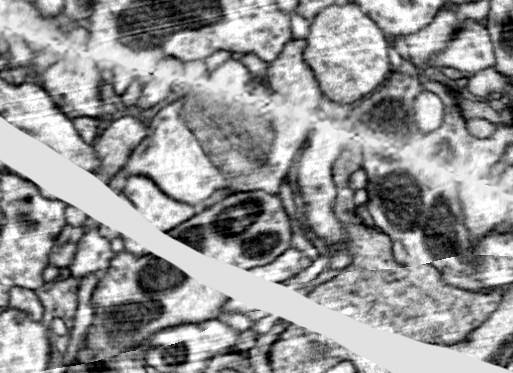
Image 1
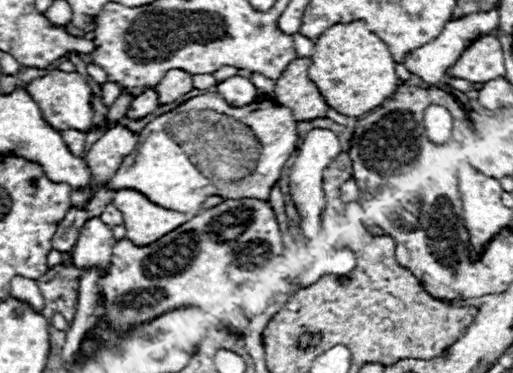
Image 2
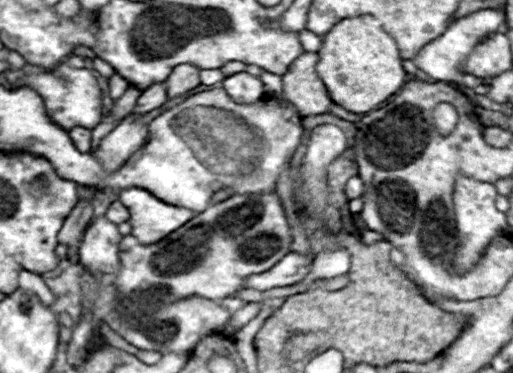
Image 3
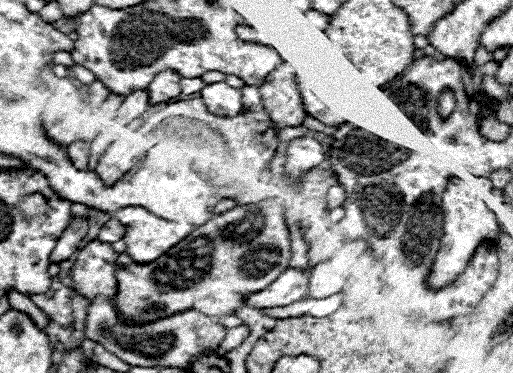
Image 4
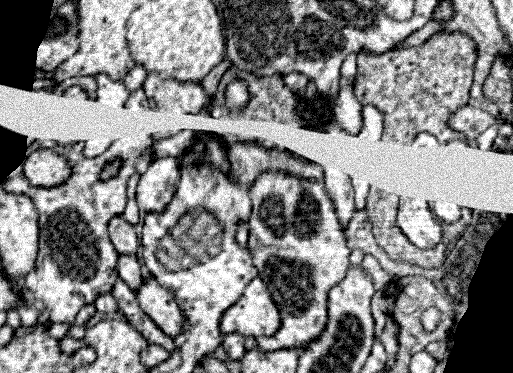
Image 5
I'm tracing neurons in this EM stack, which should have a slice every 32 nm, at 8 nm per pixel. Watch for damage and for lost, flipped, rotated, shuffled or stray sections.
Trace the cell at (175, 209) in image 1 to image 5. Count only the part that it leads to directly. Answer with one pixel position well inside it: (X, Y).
(256, 314)

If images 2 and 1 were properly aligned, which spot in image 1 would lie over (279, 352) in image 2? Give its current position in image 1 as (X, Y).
(285, 368)

